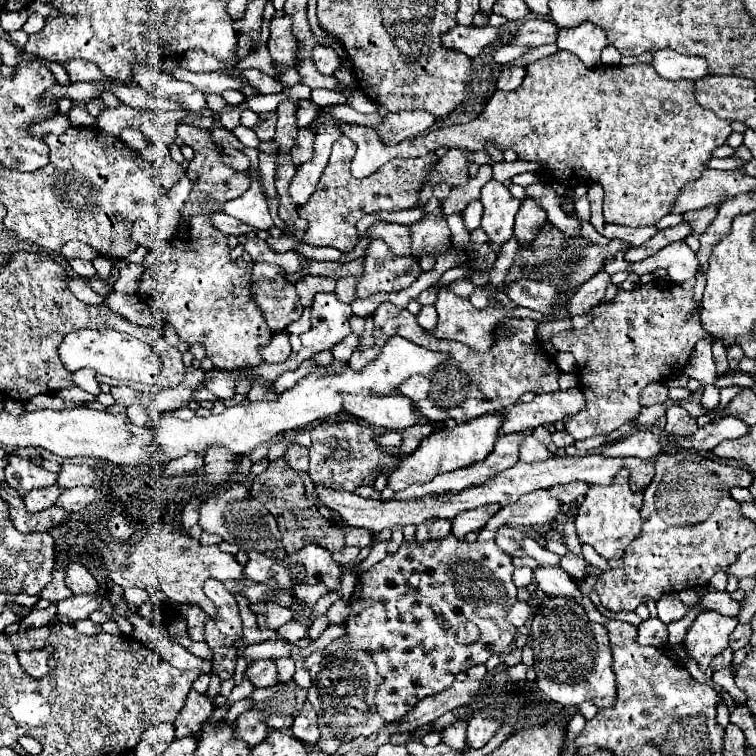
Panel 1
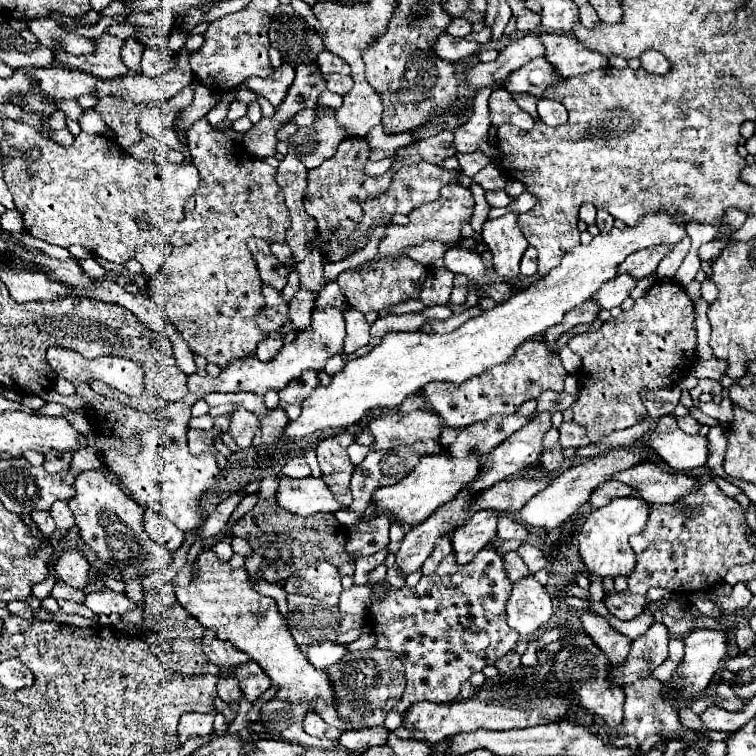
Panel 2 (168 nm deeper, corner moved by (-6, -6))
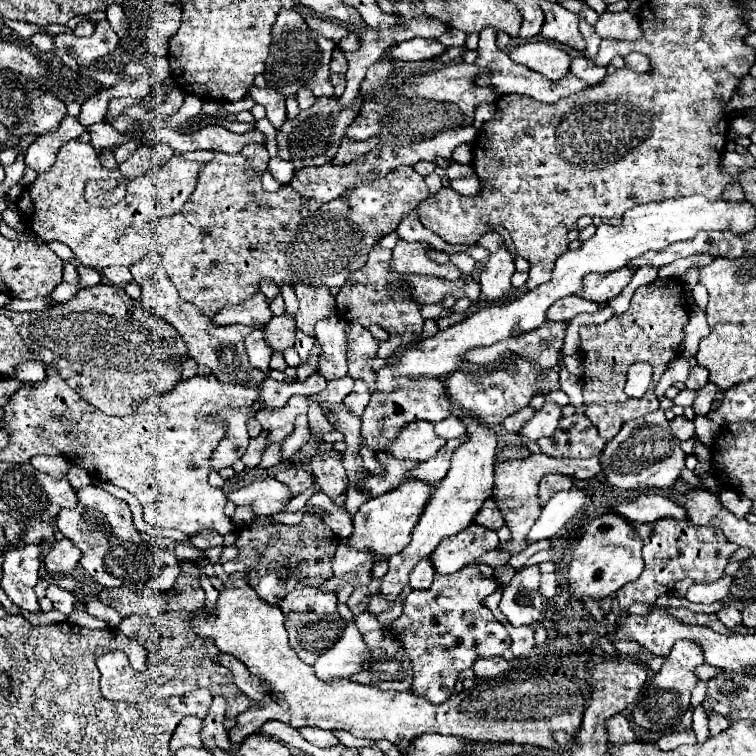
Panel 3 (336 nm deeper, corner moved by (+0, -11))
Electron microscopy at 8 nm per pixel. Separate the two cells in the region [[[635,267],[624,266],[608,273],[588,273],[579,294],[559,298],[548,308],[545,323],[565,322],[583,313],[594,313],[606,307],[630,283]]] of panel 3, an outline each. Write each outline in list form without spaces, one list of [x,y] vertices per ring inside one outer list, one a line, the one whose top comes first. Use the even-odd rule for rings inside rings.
[[[624,266],[608,273],[588,273],[584,276],[579,296],[596,303],[608,304],[630,283],[635,267]]]
[[[579,294],[559,298],[548,308],[545,323],[565,322],[583,313],[594,313],[606,307],[605,303],[596,303],[580,297]]]

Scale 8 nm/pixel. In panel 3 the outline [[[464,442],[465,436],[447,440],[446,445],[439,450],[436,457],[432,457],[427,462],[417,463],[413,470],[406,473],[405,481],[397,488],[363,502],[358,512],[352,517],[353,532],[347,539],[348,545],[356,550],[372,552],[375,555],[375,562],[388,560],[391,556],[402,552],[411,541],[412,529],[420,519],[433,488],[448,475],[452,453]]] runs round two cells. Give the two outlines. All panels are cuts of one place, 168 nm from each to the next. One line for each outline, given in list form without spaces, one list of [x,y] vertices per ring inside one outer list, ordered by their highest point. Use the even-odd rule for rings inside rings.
[[[465,436],[447,440],[446,445],[439,450],[436,457],[427,462],[417,463],[417,466],[406,473],[405,480],[420,480],[430,486],[437,486],[448,475],[451,468],[451,456],[460,444],[465,442]]]
[[[405,480],[397,488],[363,502],[352,517],[353,532],[347,539],[348,545],[356,550],[372,552],[375,562],[388,560],[402,552],[411,541],[412,529],[420,519],[434,487],[420,480]]]

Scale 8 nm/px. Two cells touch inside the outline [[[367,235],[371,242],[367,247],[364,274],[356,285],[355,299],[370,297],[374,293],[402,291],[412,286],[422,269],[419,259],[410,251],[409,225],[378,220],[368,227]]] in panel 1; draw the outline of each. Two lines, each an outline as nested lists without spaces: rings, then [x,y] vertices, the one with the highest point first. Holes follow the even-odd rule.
[[[378,220],[367,230],[370,241],[381,240],[397,257],[411,257],[409,225]]]
[[[381,240],[367,247],[364,274],[356,285],[355,299],[381,292],[402,291],[412,286],[422,274],[417,257],[397,257]]]

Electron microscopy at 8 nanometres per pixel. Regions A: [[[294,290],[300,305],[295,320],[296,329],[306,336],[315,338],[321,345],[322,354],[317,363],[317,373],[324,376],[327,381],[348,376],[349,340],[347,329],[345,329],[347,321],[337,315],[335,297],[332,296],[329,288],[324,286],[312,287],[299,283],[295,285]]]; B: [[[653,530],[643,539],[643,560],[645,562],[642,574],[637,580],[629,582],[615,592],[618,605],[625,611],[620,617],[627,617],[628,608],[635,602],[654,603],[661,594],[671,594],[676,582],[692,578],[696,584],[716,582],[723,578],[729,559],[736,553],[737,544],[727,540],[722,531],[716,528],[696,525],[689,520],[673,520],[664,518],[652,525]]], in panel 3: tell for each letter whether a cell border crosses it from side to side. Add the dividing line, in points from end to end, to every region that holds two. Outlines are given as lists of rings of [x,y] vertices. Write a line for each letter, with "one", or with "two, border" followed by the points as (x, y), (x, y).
A: two, border (336, 315), (320, 319), (315, 324), (315, 337)
B: one

